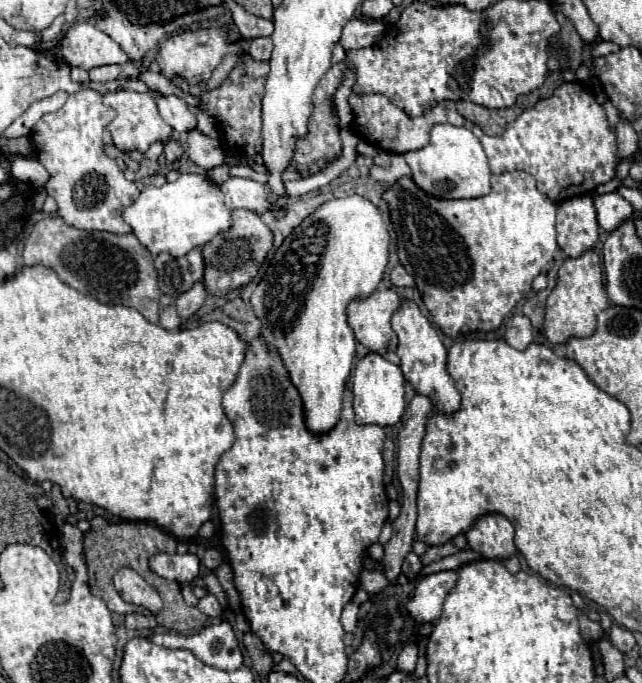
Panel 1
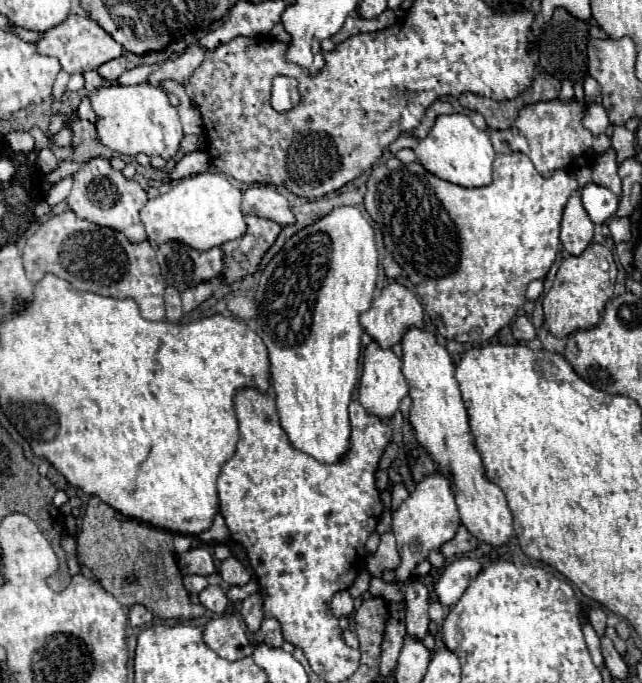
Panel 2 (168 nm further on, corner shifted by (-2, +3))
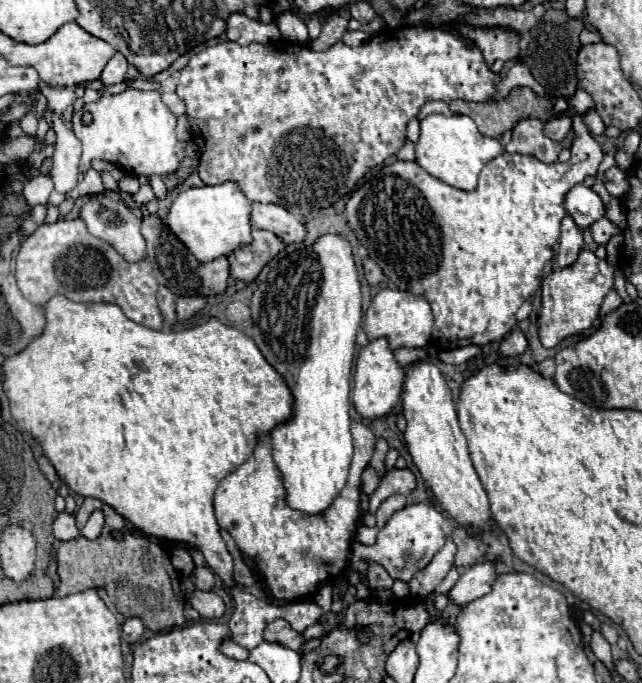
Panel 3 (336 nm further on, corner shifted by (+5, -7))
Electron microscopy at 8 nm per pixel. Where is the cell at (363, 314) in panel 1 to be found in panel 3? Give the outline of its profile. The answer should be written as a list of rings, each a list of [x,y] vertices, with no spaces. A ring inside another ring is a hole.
[[[384,288],[376,294],[372,300],[370,308],[366,310],[364,318],[364,332],[368,340],[376,338],[386,338],[390,348],[396,350],[400,346],[406,348],[424,348],[430,342],[430,332],[432,332],[432,310],[430,304],[422,296],[414,296],[410,292],[402,290],[390,290]]]

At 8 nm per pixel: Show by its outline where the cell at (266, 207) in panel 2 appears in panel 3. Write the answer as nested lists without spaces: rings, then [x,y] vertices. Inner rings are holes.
[[[254,202],[252,212],[250,212],[250,224],[252,224],[252,228],[262,228],[262,230],[274,232],[284,244],[302,242],[306,236],[304,224],[278,204]]]

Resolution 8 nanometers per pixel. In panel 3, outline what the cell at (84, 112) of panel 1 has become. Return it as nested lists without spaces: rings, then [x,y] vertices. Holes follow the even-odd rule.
[[[104,194],[88,196],[88,200],[80,210],[80,218],[86,222],[90,234],[112,244],[128,262],[138,262],[146,256],[146,242],[140,234],[140,220],[130,212],[130,208],[124,202],[116,202],[114,198]]]

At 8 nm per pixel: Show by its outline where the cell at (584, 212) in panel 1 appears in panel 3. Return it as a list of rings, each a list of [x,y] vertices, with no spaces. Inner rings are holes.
[[[566,216],[562,220],[562,228],[560,228],[560,242],[558,242],[558,256],[556,262],[560,266],[570,266],[574,264],[578,252],[582,250],[582,232],[580,228],[574,224],[574,220],[570,216]]]

